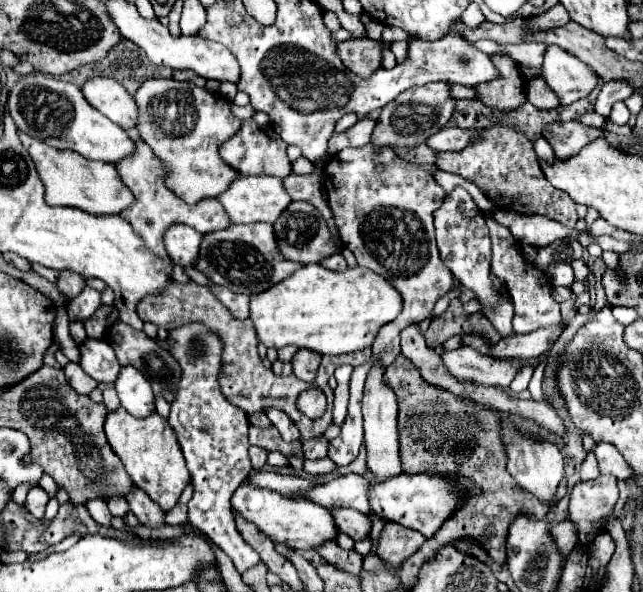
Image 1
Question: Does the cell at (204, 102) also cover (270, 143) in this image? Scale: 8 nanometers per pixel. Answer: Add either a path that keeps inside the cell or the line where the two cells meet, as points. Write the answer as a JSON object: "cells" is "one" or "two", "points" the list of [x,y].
{"cells":"two","points":[[238,174],[221,159],[218,148],[225,141],[228,141],[229,137],[237,133],[242,120]]}

